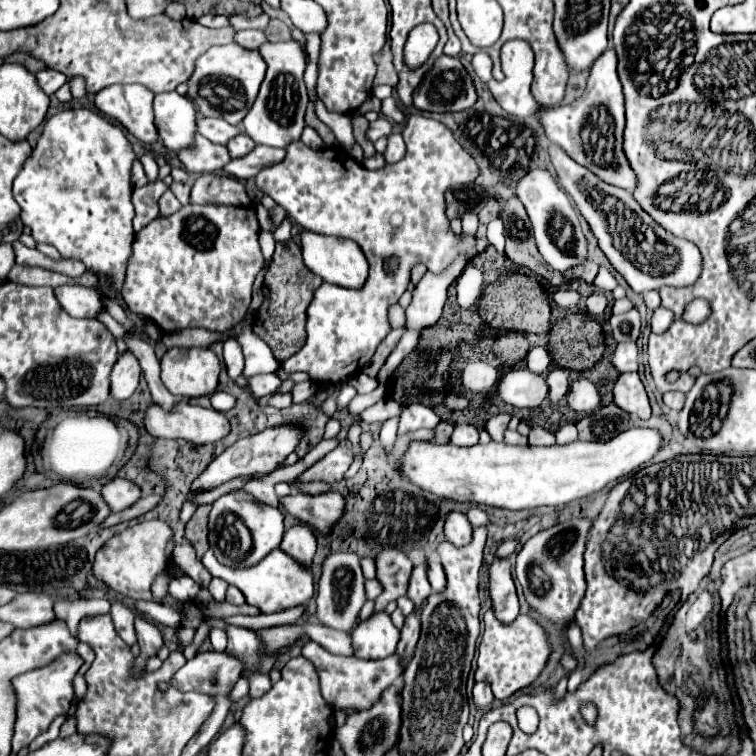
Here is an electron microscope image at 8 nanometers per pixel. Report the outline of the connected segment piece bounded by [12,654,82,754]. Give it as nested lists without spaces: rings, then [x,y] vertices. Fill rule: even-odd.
[[[62,654],[58,660],[54,660],[50,666],[30,670],[22,676],[14,678],[14,688],[18,696],[18,720],[14,728],[14,738],[12,738],[12,752],[18,754],[22,748],[30,746],[30,742],[42,734],[58,714],[66,714],[70,708],[70,700],[74,694],[72,680],[82,666],[82,658],[78,654]]]

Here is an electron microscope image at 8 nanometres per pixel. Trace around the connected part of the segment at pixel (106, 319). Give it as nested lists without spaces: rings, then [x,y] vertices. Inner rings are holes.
[[[106,312],[100,314],[98,320],[100,320],[100,322],[102,322],[102,324],[104,324],[104,326],[106,326],[106,328],[116,336],[116,338],[120,338],[120,334],[124,334],[124,328],[122,328],[122,326],[112,318],[112,316],[108,316]]]

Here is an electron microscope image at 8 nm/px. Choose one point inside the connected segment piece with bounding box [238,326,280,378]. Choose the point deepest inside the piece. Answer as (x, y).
(259, 359)

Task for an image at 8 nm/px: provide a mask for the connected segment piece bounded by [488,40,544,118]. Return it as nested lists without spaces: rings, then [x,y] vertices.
[[[522,40],[506,42],[502,48],[502,66],[506,70],[504,82],[490,82],[490,90],[494,90],[494,98],[500,106],[514,116],[536,116],[544,106],[534,102],[530,94],[532,74],[530,74],[530,50]]]

